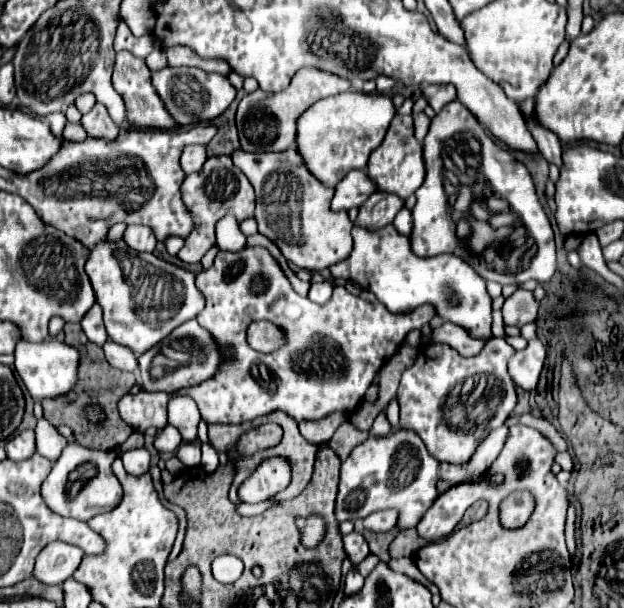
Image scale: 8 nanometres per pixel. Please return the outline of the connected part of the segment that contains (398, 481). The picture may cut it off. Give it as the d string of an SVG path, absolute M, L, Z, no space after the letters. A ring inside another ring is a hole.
M408 430L384 438L368 438L342 462L336 496L336 520L358 520L372 512L394 508L402 518L400 530L414 528L438 498L438 460L430 456L424 442Z

